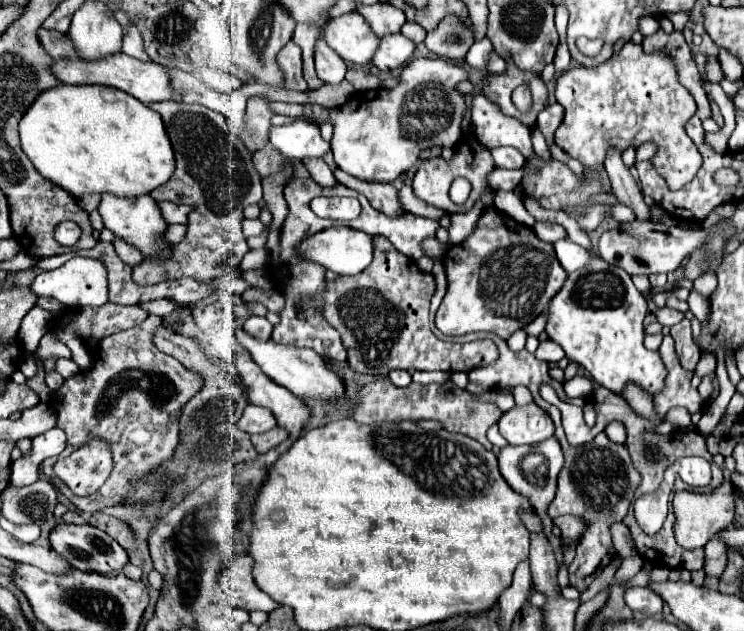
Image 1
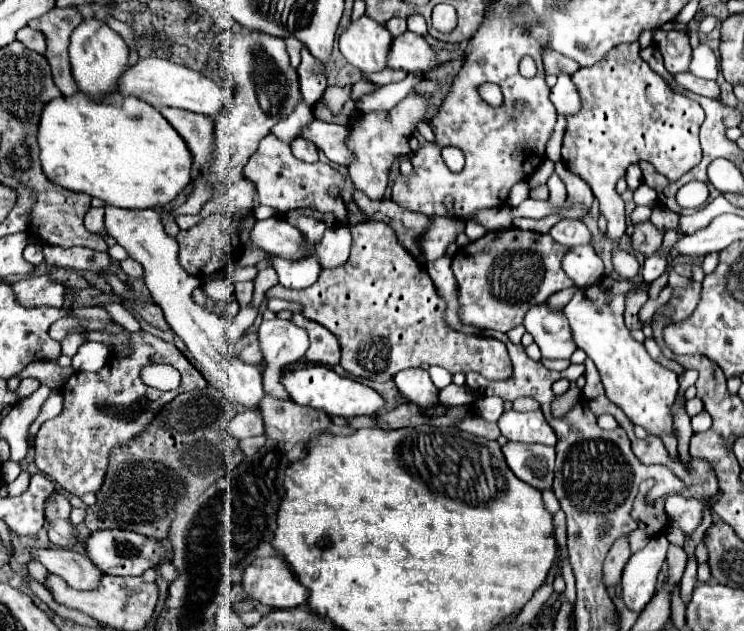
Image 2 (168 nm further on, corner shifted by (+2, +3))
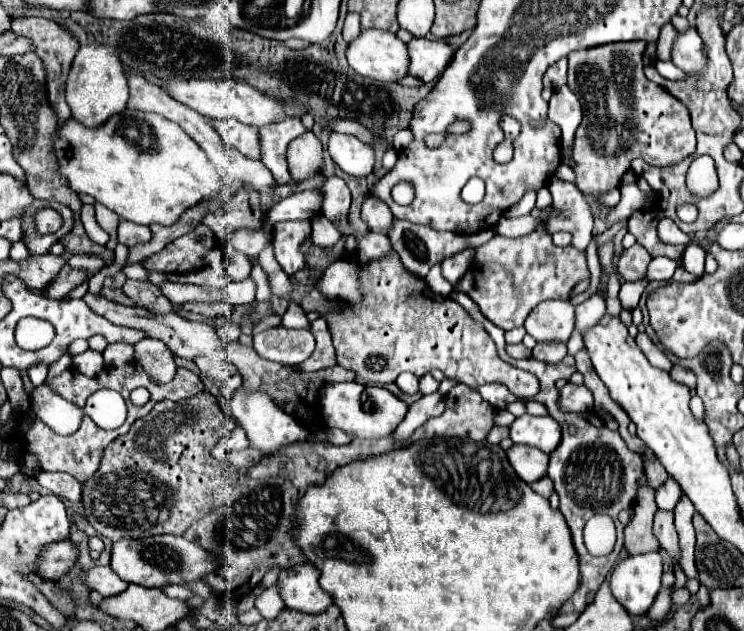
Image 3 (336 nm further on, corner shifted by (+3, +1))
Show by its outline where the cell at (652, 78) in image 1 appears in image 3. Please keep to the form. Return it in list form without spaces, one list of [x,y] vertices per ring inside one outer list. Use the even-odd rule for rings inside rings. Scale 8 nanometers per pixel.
[[[608,43],[592,47],[588,51],[576,51],[568,57],[568,87],[574,91],[574,95],[578,95],[584,111],[584,119],[576,131],[572,147],[572,159],[576,163],[574,175],[576,187],[586,195],[602,195],[618,189],[624,173],[630,169],[630,163],[636,157],[644,157],[644,161],[654,167],[672,167],[678,165],[680,159],[696,153],[696,137],[690,123],[690,111],[682,101],[668,95],[668,91],[656,83],[648,81],[642,63],[644,49],[646,43]]]

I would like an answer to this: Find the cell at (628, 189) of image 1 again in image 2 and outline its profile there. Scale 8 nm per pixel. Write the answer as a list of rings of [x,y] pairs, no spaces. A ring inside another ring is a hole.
[[[647,221],[647,223],[635,225],[635,233],[631,237],[631,247],[635,253],[649,257],[661,247],[661,241],[663,241],[663,231],[657,229],[651,221]]]

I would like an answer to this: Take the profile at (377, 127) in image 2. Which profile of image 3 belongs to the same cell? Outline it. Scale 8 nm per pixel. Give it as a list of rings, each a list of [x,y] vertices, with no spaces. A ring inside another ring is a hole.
[[[368,195],[368,199],[364,199],[362,203],[362,219],[366,221],[368,229],[372,231],[380,231],[386,233],[388,231],[388,223],[392,223],[392,213],[388,209],[388,205],[372,195]]]

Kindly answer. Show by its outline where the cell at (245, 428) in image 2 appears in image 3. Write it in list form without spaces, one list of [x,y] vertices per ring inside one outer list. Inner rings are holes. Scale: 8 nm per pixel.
[[[234,427],[234,431],[228,435],[228,447],[232,447],[232,451],[240,451],[240,449],[246,449],[250,443],[248,443],[248,437],[244,435],[244,429],[240,427]]]

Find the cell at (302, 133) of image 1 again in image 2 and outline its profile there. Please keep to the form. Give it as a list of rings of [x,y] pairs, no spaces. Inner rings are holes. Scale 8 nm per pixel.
[[[315,119],[311,125],[303,127],[301,137],[313,141],[329,161],[345,167],[353,163],[353,151],[347,149],[349,131],[345,125],[333,125]]]

